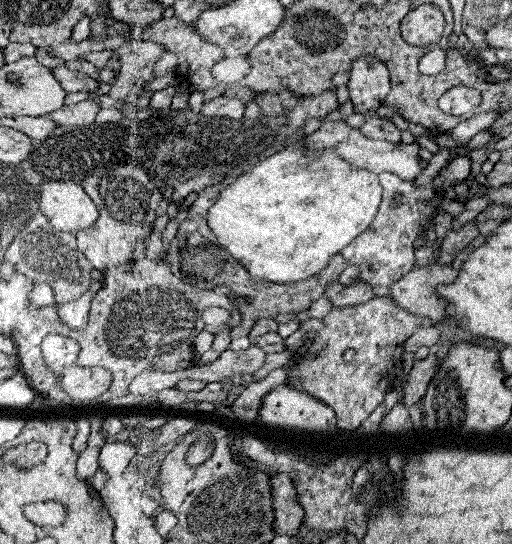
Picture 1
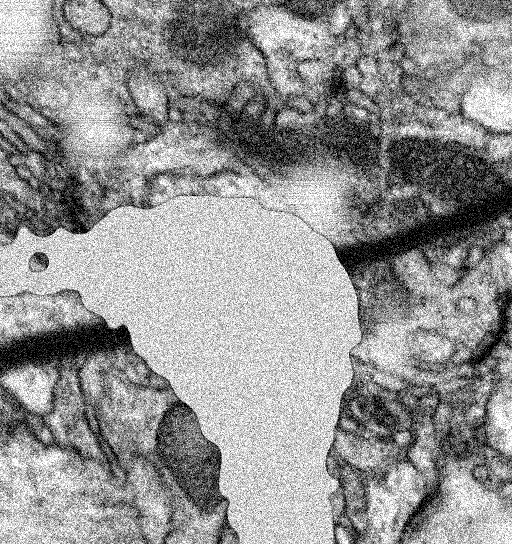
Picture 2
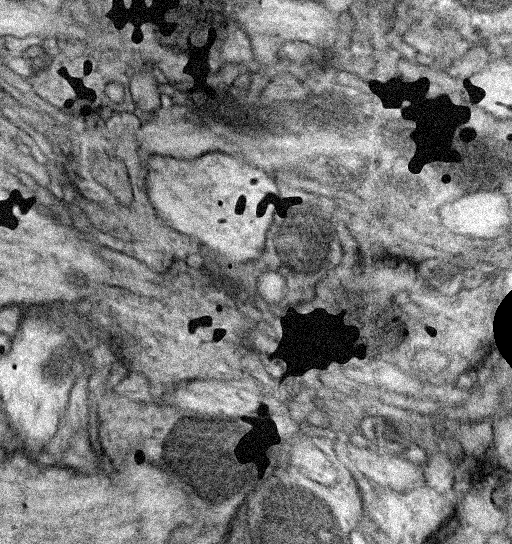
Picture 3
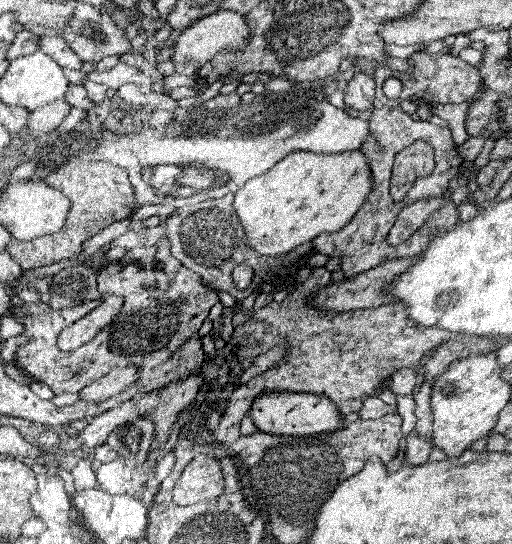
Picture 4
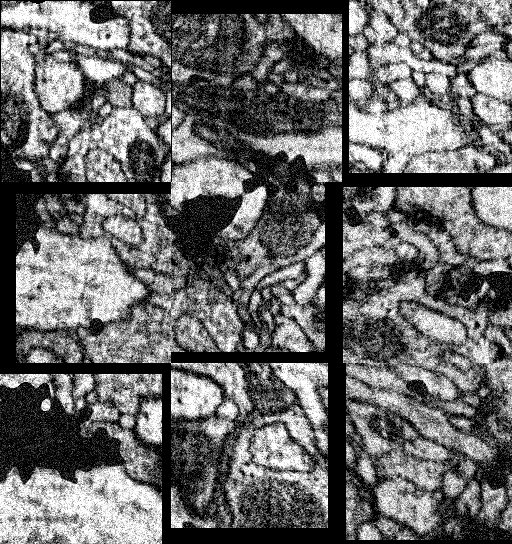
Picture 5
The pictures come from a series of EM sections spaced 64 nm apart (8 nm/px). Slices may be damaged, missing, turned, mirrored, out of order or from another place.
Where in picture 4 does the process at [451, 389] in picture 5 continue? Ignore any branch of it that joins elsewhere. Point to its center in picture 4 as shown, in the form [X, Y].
[114, 384]

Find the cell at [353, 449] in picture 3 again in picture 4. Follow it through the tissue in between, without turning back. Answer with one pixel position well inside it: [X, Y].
[115, 476]

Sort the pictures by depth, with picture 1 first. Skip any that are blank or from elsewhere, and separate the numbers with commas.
1, 2, 3, 4, 5

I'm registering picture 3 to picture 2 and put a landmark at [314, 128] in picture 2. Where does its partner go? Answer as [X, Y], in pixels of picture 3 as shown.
[299, 104]

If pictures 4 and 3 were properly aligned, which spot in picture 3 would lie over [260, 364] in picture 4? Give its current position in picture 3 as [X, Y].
[248, 366]

